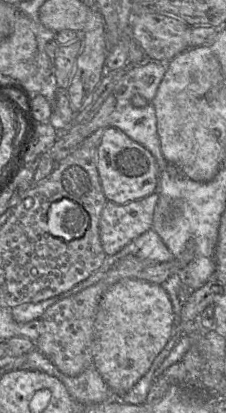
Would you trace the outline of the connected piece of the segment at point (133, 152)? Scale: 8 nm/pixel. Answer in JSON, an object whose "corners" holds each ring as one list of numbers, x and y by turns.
{"corners":[[107,127,97,147,97,171,108,201,126,204,156,191,159,169,154,156,145,147,116,127]]}

